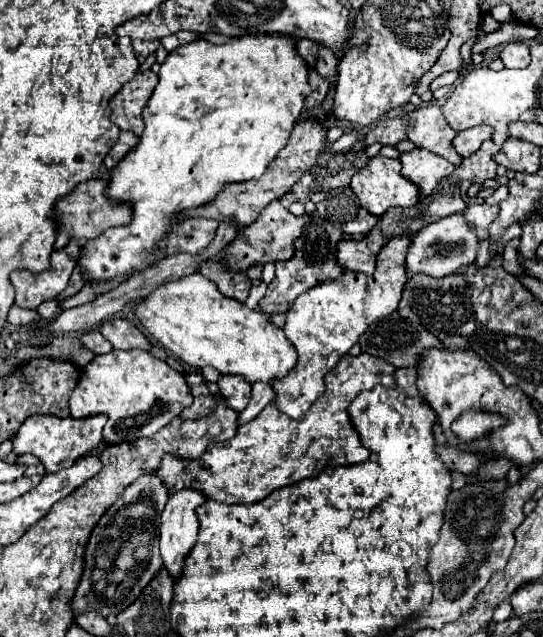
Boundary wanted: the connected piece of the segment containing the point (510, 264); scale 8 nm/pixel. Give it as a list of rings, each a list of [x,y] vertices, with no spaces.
[[[511,239],[507,245],[505,245],[505,251],[503,251],[503,269],[511,275],[519,275],[519,273],[525,273],[523,267],[519,265],[517,261],[517,249],[519,249],[519,239]]]

